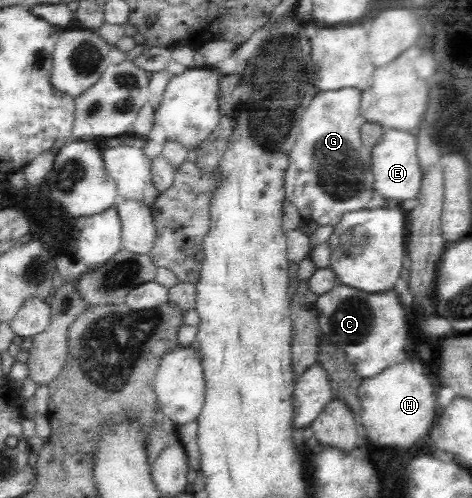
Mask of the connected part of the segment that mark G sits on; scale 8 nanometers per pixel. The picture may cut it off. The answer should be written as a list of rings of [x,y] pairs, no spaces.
[[[345,87],[339,90],[318,91],[301,117],[301,133],[289,151],[289,165],[283,177],[286,198],[297,207],[302,218],[309,218],[318,225],[332,225],[333,228],[348,211],[365,209],[371,201],[374,187],[372,169],[372,148],[362,142],[359,135],[365,118],[360,112],[362,90]]]

